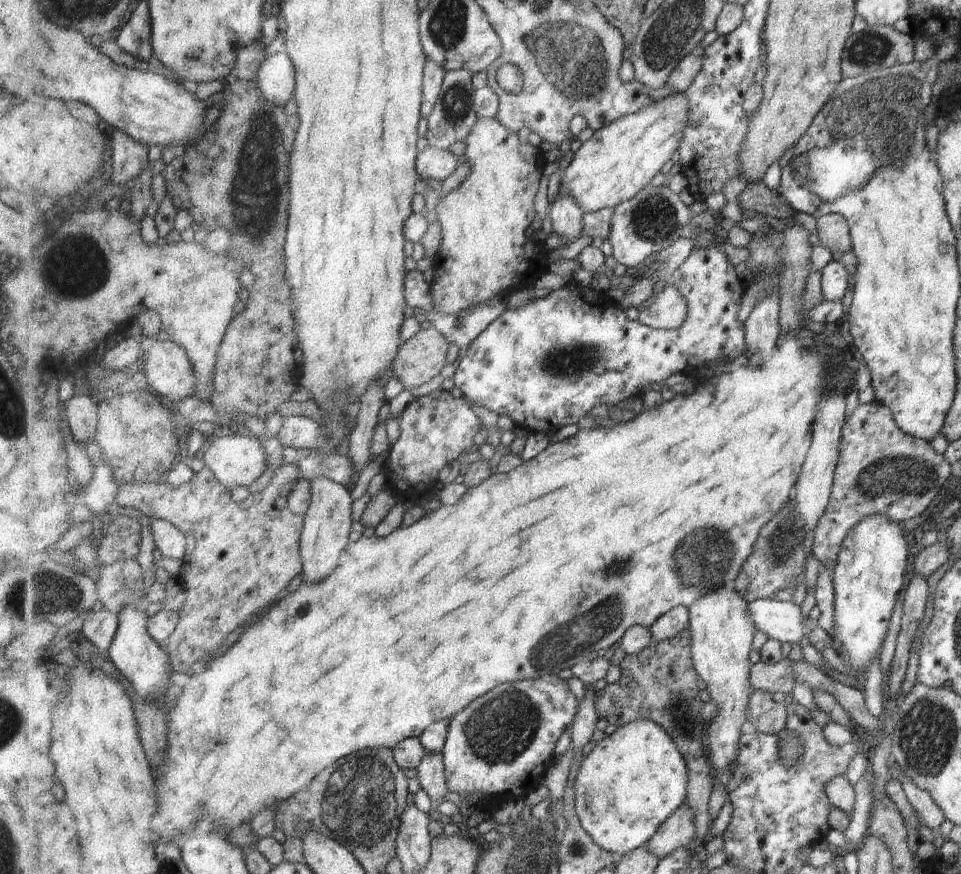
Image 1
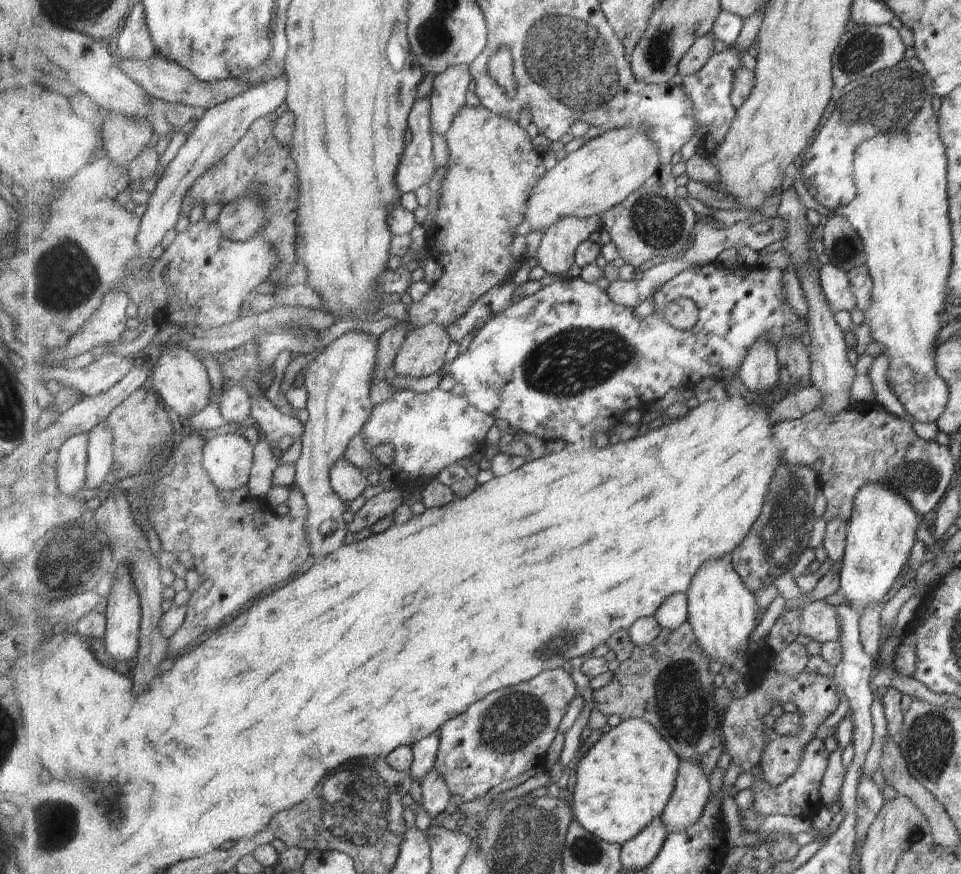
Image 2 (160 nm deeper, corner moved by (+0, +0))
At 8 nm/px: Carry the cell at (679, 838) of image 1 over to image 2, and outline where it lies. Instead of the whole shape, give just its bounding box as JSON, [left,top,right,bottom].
[661,760,711,834]

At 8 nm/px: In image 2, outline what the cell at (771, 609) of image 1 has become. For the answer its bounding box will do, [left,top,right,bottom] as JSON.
[801,599,839,643]

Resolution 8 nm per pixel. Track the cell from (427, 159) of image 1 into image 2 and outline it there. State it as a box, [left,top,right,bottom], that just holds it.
[398,96,439,194]

